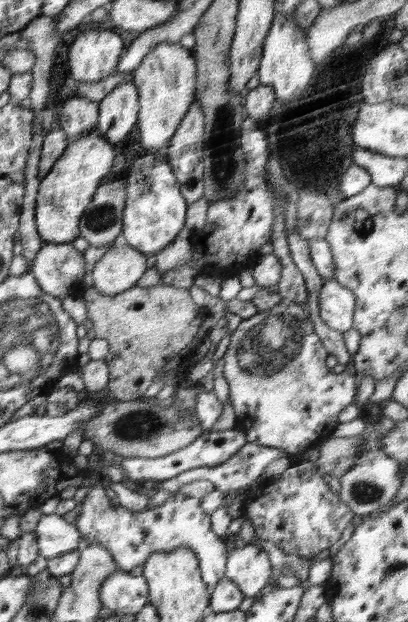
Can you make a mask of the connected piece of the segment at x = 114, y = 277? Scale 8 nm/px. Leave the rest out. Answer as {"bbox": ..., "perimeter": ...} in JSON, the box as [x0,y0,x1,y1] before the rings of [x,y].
{"bbox":[92,242,146,296],"perimeter":[[[122,242],[108,249],[92,267],[93,287],[100,294],[114,296],[136,286],[146,272],[146,255]]]}

